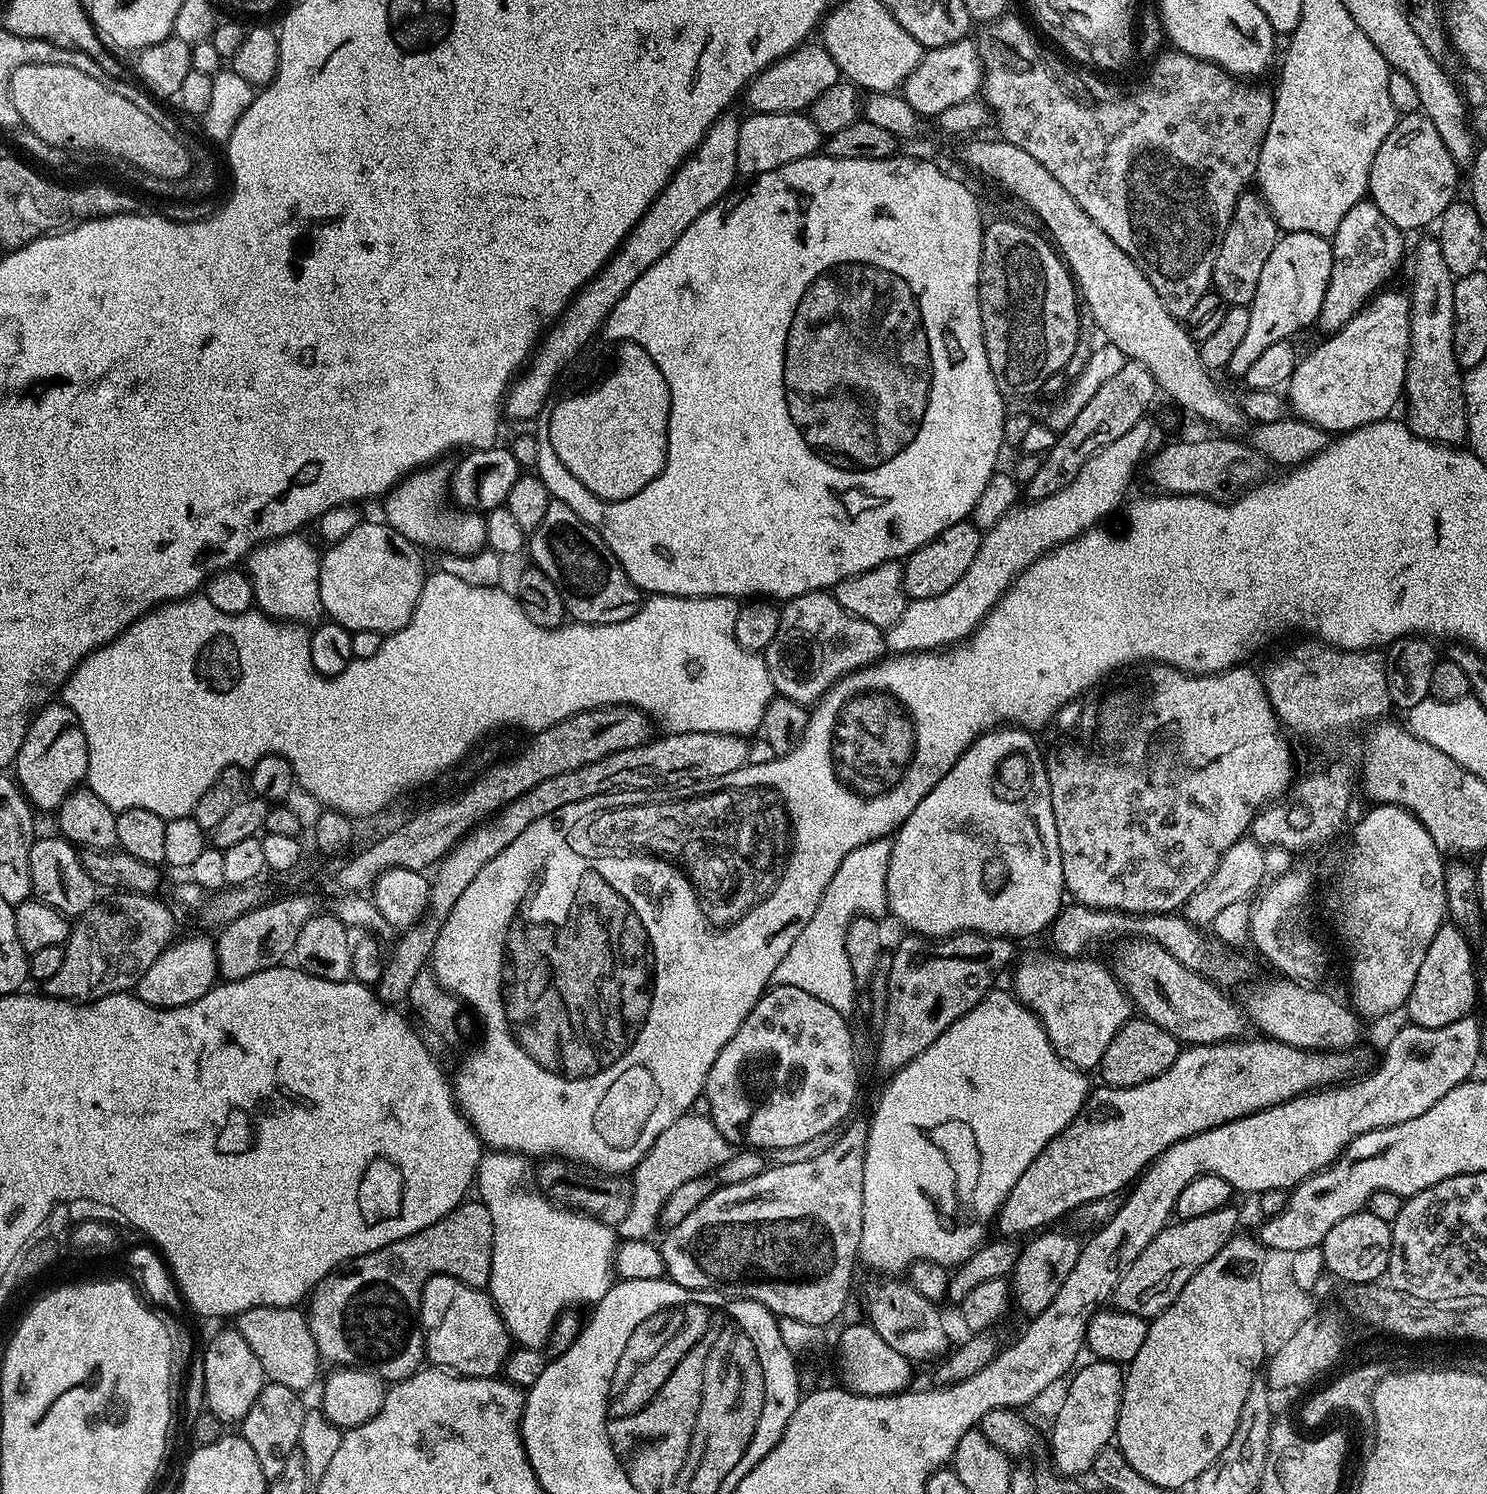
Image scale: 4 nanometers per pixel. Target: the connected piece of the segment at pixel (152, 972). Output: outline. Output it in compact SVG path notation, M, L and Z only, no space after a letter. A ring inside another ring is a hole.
M194 936L180 943L179 941L173 942L152 963L150 970L142 974L142 978L136 983L134 992L142 1002L155 1008L186 1006L202 998L202 994L206 994L214 987L218 980L217 966L216 945L211 939Z

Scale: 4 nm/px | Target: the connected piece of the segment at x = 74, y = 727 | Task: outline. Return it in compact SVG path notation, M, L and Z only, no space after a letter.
M49 702L33 715L14 761L14 779L33 809L55 813L88 778L86 734L68 705Z

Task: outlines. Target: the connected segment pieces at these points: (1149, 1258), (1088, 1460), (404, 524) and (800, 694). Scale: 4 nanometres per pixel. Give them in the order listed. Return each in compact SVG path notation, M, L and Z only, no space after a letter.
M1219 1208L1211 1214L1202 1214L1202 1218L1177 1219L1165 1224L1163 1230L1152 1239L1150 1246L1138 1254L1134 1266L1122 1274L1122 1282L1118 1282L1112 1292L1111 1303L1119 1311L1145 1318L1153 1318L1170 1307L1186 1282L1237 1235L1240 1216L1234 1208Z
M1092 1358L1089 1361L1085 1368L1077 1367L1071 1373L1067 1381L1068 1389L1052 1420L1052 1464L1064 1478L1077 1478L1083 1472L1091 1473L1093 1462L1113 1443L1116 1434L1125 1369L1109 1360Z
M437 462L429 467L421 468L412 473L411 476L404 477L387 496L383 497L384 516L389 528L392 531L402 534L411 544L428 548L441 548L441 553L453 556L471 556L473 553L485 551L487 540L487 526L485 517L475 511L453 510L449 516L440 516L440 511L444 508L445 502L449 499L449 477L450 468L447 463Z
M821 590L796 596L780 608L778 630L762 655L773 689L781 697L812 706L842 677L877 663L885 652L881 628L842 610L831 591Z

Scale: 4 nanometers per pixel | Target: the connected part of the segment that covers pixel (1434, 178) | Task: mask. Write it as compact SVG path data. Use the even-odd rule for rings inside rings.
M1404 114L1397 119L1394 130L1386 134L1386 142L1378 146L1378 154L1374 154L1374 162L1368 175L1367 195L1378 206L1378 210L1386 214L1386 218L1395 228L1424 228L1427 224L1435 225L1446 206L1457 199L1456 187L1460 184L1460 172L1461 165L1456 164L1450 156L1450 150L1446 150L1441 135L1438 130L1434 130L1434 122L1427 120L1423 114Z

